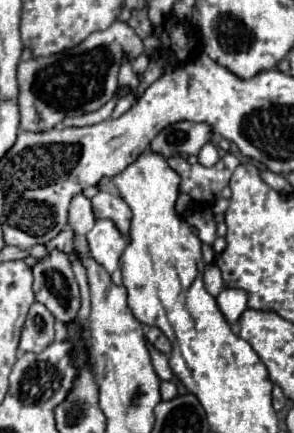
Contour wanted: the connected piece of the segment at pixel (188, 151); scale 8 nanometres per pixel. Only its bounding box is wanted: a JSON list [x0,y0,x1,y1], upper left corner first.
[149,121,211,157]

